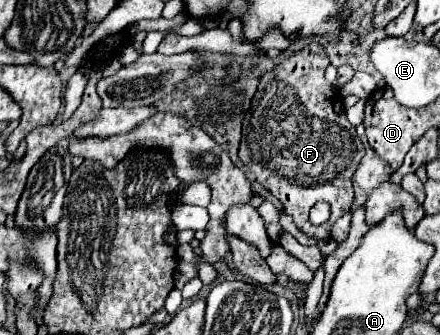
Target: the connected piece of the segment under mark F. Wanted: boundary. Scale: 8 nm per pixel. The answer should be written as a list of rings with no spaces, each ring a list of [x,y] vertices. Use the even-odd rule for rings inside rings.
[[[310,43],[302,51],[294,53],[280,65],[276,65],[272,71],[266,71],[260,77],[258,89],[252,97],[250,109],[242,123],[242,143],[238,157],[242,163],[254,173],[254,177],[276,197],[282,201],[284,211],[292,215],[294,223],[306,233],[320,239],[330,237],[330,227],[346,213],[350,211],[350,205],[354,201],[354,189],[352,189],[352,175],[364,157],[364,145],[360,137],[356,135],[354,125],[346,119],[342,95],[336,87],[332,87],[324,79],[324,71],[330,65],[326,53],[320,45]],[[318,201],[328,201],[332,205],[332,215],[328,223],[316,227],[308,221],[308,213]]]

